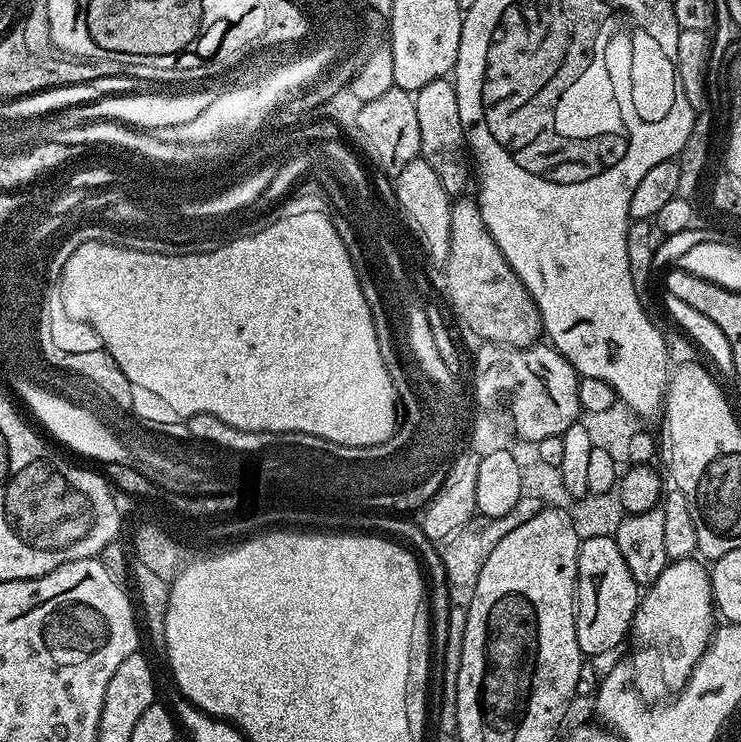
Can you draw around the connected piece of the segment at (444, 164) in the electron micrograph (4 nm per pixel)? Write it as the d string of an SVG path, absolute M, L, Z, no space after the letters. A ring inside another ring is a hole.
M449 79L435 80L419 89L414 96L420 129L420 153L441 179L442 186L451 196L463 195L468 184L468 164L464 127L458 115L458 98L455 85Z

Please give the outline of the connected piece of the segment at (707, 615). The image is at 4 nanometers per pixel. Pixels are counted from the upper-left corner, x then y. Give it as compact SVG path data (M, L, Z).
M696 558L669 562L666 570L662 570L658 582L647 585L641 595L632 619L630 636L633 641L636 639L648 648L656 648L660 655L660 672L665 682L673 690L679 690L687 684L694 666L708 649L714 631L712 616L714 605L709 569Z

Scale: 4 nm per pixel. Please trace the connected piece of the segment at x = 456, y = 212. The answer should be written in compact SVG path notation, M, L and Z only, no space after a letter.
M457 199L451 210L450 254L444 263L449 307L481 341L528 348L543 335L541 312L486 230L479 203L466 199Z

